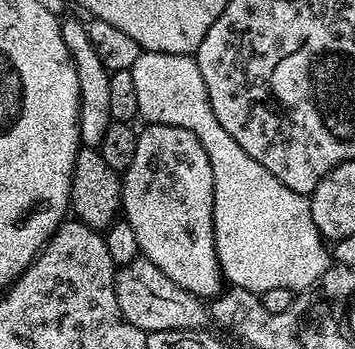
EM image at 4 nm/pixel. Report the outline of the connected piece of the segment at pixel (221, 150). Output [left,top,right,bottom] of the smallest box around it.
[132,50,331,296]

